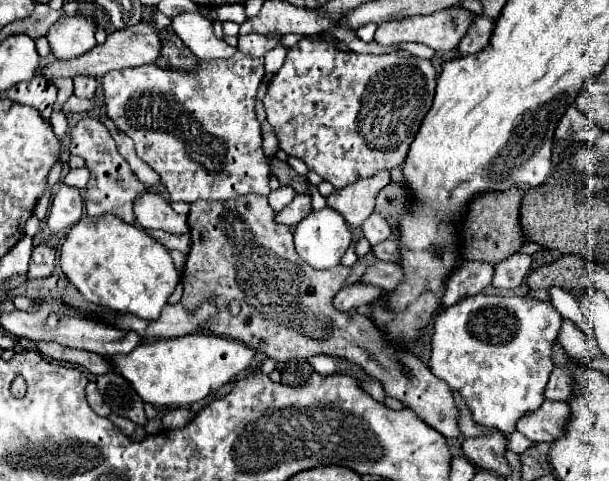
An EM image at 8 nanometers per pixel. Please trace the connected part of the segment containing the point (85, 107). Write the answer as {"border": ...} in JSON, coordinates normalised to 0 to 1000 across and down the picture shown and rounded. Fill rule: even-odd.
{"border":[[[115,200],[108,208],[108,216],[102,220],[105,233],[144,233],[151,225],[161,225],[164,216],[171,216],[167,204],[154,200],[154,204],[128,204],[128,200]]]}

